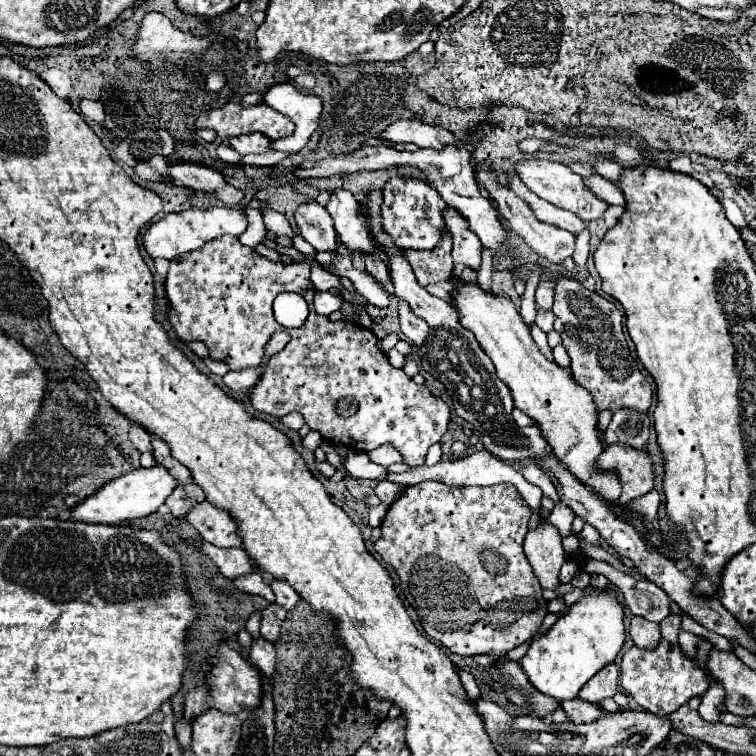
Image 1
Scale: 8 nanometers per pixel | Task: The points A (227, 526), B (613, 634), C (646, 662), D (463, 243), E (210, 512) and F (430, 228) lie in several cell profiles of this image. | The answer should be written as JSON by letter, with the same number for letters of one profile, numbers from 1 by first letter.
{"A":1,"B":2,"C":3,"D":4,"E":1,"F":5}

